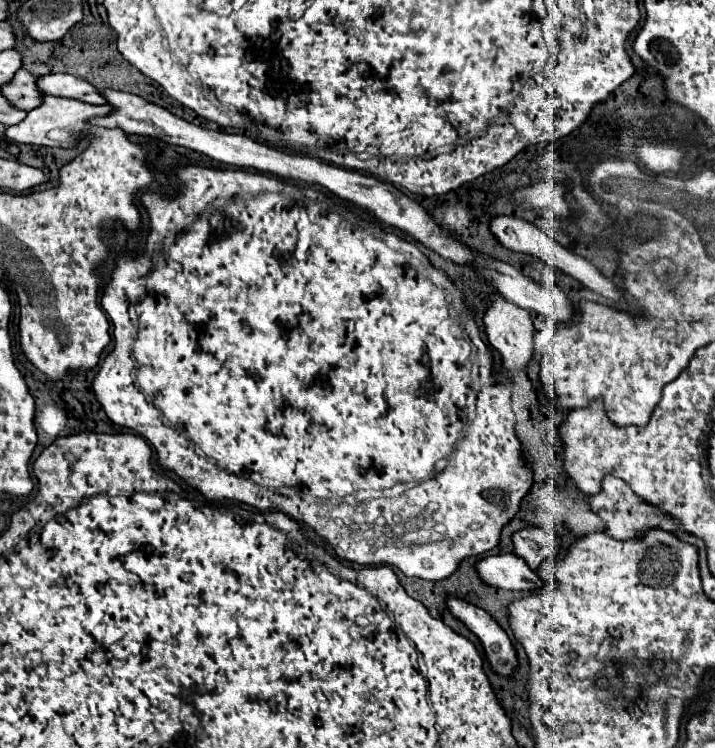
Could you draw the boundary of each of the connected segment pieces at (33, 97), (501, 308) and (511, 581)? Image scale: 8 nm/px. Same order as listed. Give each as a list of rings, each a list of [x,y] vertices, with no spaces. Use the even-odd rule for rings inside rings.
[[[19,69],[9,85],[1,87],[1,93],[17,107],[23,111],[31,111],[39,107],[43,101],[43,93],[37,87],[37,75],[33,75],[27,69]]]
[[[493,295],[493,305],[485,313],[485,333],[489,337],[491,347],[501,353],[503,357],[503,367],[507,373],[513,373],[521,367],[525,367],[533,355],[533,321],[529,313],[509,301],[505,301],[499,295]]]
[[[515,553],[495,555],[477,563],[477,573],[483,575],[485,583],[499,589],[533,591],[545,587],[545,581]]]

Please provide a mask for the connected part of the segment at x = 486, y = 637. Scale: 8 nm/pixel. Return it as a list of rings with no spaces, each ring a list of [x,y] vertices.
[[[455,597],[447,599],[447,607],[479,637],[491,671],[509,679],[517,667],[517,651],[513,649],[507,633],[497,625],[497,621],[487,611]]]

